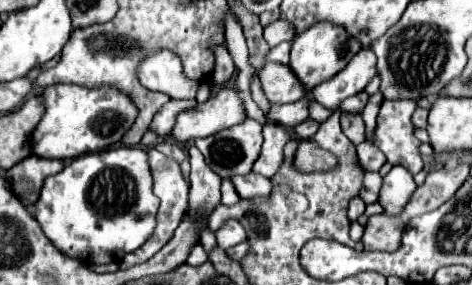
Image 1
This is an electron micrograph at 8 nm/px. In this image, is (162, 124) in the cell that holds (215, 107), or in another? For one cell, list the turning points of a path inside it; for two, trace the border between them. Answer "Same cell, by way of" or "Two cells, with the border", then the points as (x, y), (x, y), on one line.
Two cells, with the border (168, 138), (170, 130), (174, 127), (176, 116), (190, 108), (195, 108), (200, 102)

